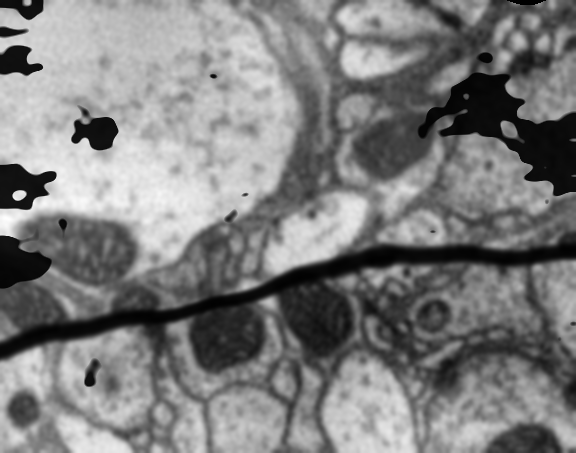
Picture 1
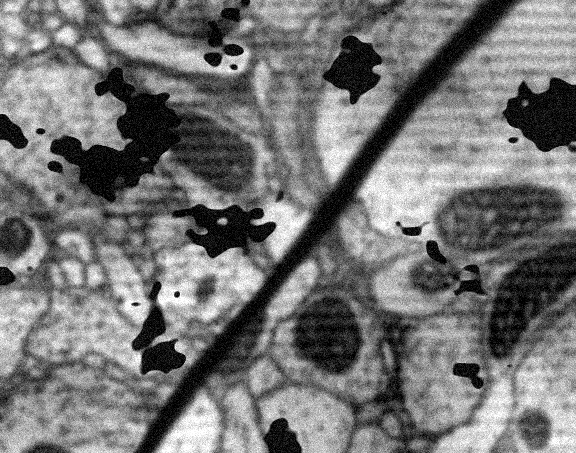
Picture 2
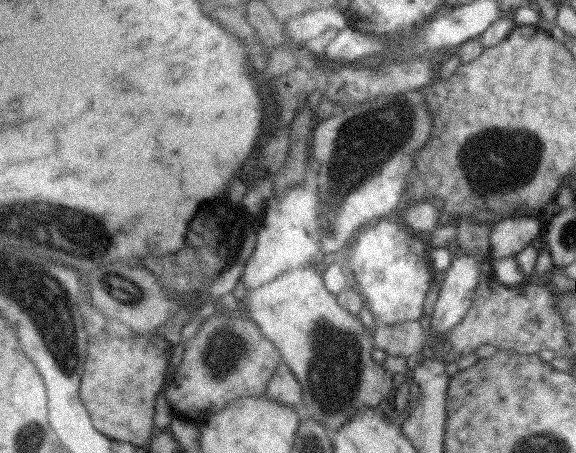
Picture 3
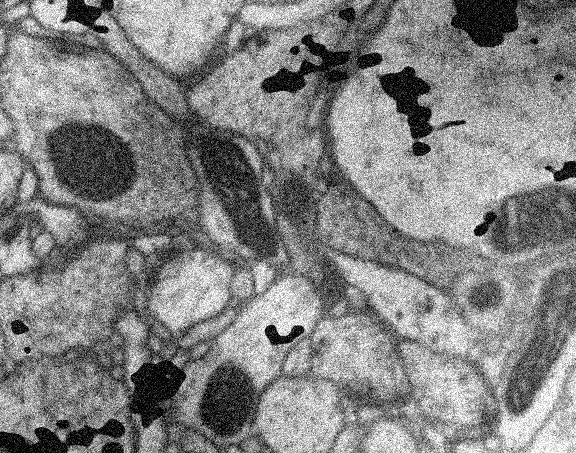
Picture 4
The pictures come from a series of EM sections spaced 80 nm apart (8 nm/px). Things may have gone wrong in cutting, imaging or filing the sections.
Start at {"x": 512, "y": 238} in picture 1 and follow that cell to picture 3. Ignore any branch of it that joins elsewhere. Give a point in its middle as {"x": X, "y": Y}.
{"x": 456, "y": 295}

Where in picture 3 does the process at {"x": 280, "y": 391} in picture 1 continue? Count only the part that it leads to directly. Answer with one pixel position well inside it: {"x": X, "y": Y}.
{"x": 282, "y": 387}

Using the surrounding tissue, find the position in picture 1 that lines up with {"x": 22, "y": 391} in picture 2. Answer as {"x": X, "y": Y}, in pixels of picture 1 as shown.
{"x": 557, "y": 365}

